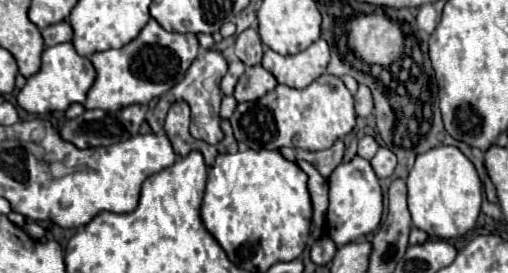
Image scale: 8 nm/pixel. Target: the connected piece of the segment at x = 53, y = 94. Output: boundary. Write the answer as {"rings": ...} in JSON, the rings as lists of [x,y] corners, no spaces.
{"rings":[[[57,44],[51,48],[45,48],[41,58],[41,70],[27,80],[23,90],[17,96],[17,102],[23,110],[31,114],[49,114],[57,110],[67,110],[73,102],[85,102],[85,96],[89,88],[93,86],[97,72],[89,58],[83,58],[75,52],[73,44]]]}

